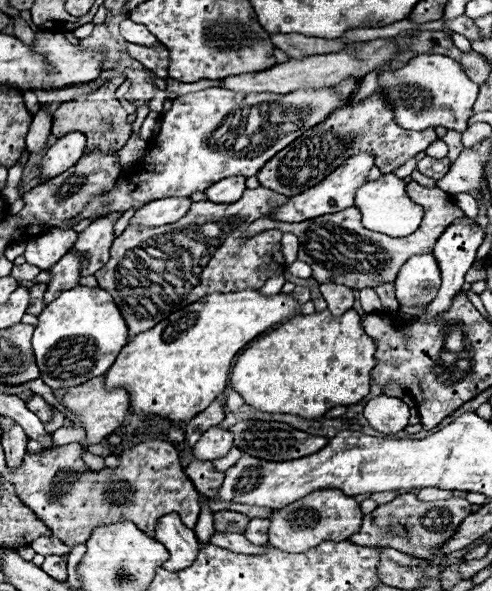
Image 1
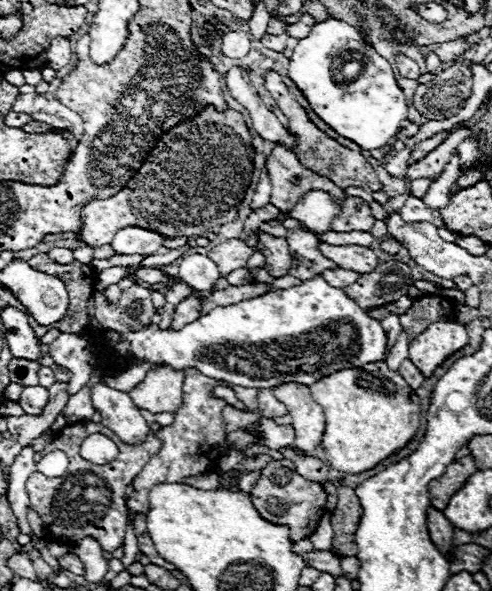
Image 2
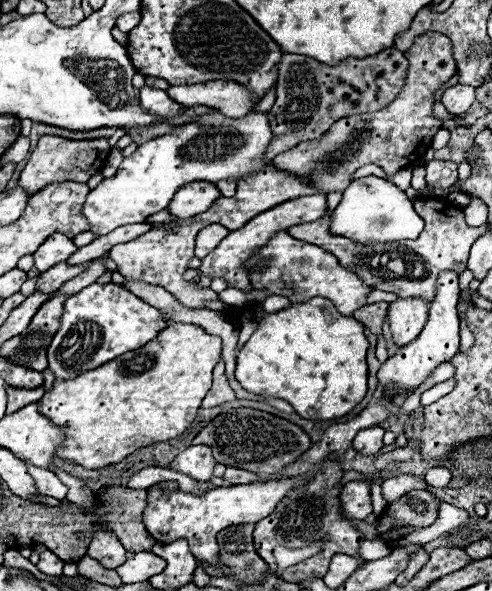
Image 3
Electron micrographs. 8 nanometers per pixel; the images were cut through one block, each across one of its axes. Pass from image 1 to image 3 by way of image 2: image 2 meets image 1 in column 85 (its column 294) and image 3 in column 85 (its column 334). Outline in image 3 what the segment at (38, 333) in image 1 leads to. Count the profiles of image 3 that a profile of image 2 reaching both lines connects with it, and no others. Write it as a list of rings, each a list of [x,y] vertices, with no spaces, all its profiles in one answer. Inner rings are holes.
[[[94,282],[66,300],[62,326],[48,348],[50,370],[56,374],[56,378],[72,378],[84,374],[122,356],[124,352],[142,348],[166,326],[168,322],[160,318],[156,308],[136,298],[124,286]]]

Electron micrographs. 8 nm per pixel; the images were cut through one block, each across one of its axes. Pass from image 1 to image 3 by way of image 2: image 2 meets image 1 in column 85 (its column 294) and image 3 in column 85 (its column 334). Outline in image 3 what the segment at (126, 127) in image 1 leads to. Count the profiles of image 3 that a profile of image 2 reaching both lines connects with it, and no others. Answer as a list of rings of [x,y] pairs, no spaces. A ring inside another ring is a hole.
[[[42,136],[28,164],[20,172],[18,186],[24,188],[28,196],[32,196],[34,192],[40,192],[48,184],[58,184],[68,180],[86,184],[106,164],[110,150],[112,148],[108,146],[108,140],[66,140],[60,136]]]

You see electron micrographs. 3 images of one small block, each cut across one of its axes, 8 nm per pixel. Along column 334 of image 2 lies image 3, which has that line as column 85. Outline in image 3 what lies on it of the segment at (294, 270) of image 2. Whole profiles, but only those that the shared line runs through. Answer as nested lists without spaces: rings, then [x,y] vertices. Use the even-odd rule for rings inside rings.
[[[66,262],[64,264],[56,264],[54,268],[42,272],[36,280],[36,292],[42,292],[42,294],[56,294],[60,284],[72,280],[72,276],[78,276],[88,264],[78,264],[78,266],[68,266]]]

